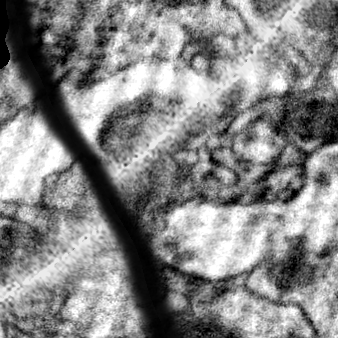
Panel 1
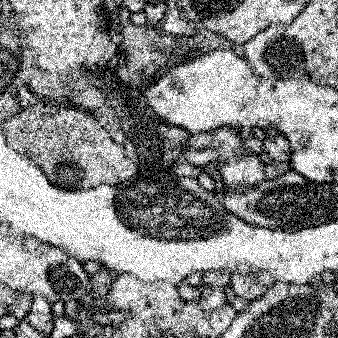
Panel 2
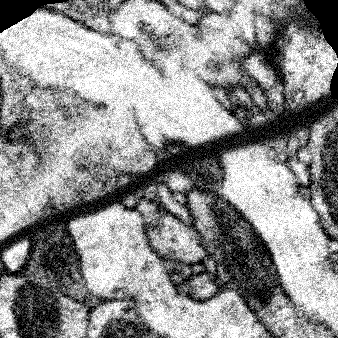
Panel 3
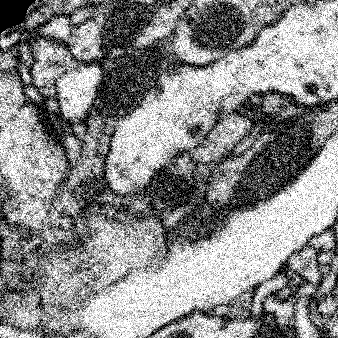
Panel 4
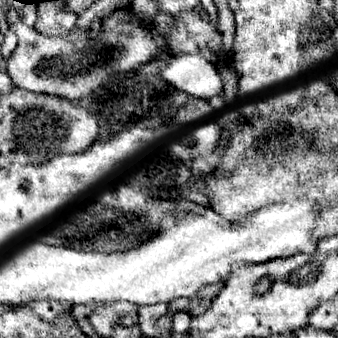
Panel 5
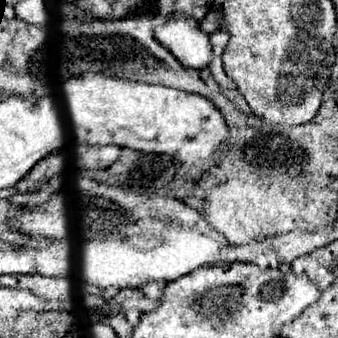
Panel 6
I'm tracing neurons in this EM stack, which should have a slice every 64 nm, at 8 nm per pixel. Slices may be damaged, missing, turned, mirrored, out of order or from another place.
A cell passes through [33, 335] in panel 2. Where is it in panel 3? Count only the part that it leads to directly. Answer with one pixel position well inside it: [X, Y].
[218, 0]

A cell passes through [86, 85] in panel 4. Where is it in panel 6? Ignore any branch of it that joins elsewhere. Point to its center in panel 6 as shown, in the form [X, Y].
[190, 46]

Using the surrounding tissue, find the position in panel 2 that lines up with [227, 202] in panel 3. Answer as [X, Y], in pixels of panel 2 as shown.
[234, 217]

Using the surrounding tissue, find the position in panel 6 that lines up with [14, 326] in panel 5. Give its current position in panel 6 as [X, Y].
[15, 299]

